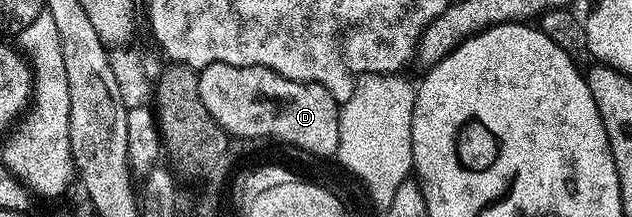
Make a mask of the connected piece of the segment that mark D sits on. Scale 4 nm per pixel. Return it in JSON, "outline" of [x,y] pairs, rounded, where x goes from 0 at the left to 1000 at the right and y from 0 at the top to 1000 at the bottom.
{"outline":[[[335,295],[312,332],[315,378],[315,452],[321,452],[321,488],[328,488],[328,525],[347,562],[364,631],[386,627],[396,636],[402,613],[429,608],[432,645],[437,622],[451,641],[468,645],[500,700],[524,700],[533,654],[532,539],[540,521],[530,447],[511,396],[481,387],[460,359],[448,359],[448,341],[435,341],[435,323],[416,304],[366,304],[364,295]]]}

